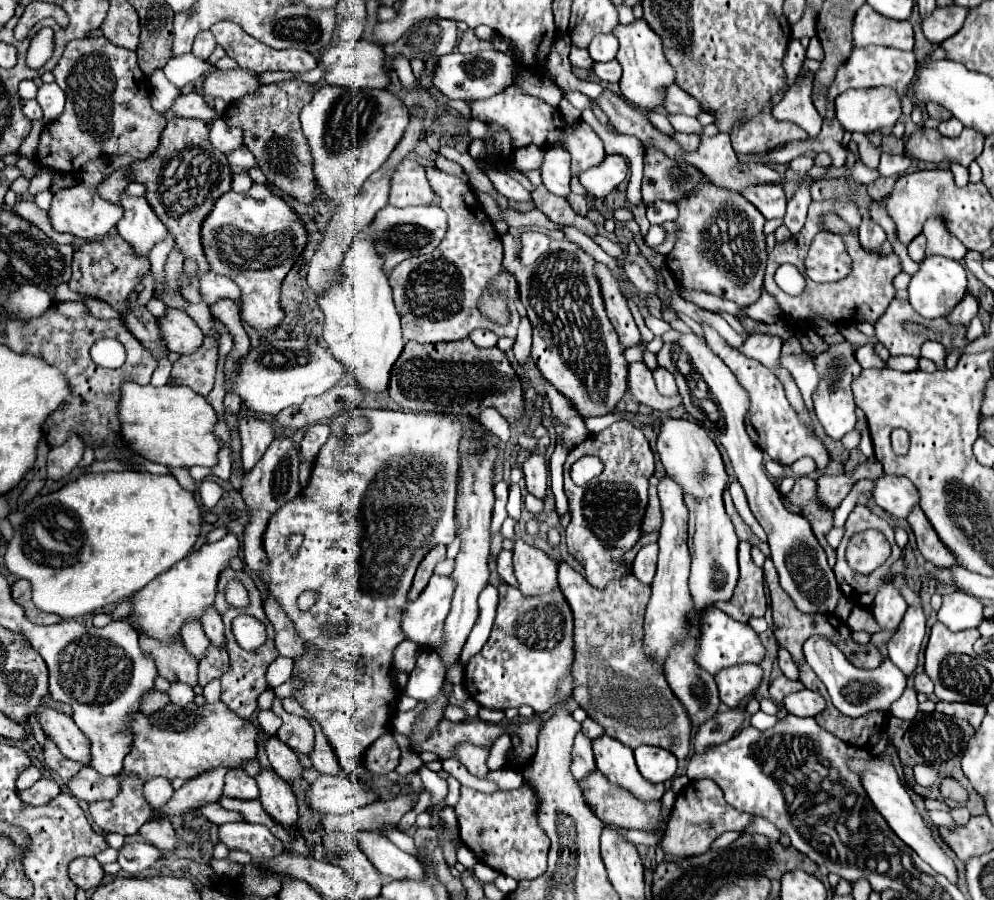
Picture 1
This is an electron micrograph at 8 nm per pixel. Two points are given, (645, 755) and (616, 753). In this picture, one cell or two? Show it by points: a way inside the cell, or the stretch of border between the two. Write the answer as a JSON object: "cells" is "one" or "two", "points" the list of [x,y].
{"cells":"two","points":[[633,751],[640,774],[648,782],[651,782],[652,784],[665,783],[667,785]]}

